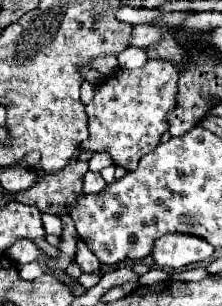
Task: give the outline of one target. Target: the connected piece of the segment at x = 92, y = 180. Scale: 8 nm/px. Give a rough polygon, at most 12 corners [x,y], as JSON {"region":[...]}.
{"region":[[87,172],[83,194],[97,194],[105,188],[99,172]]}

